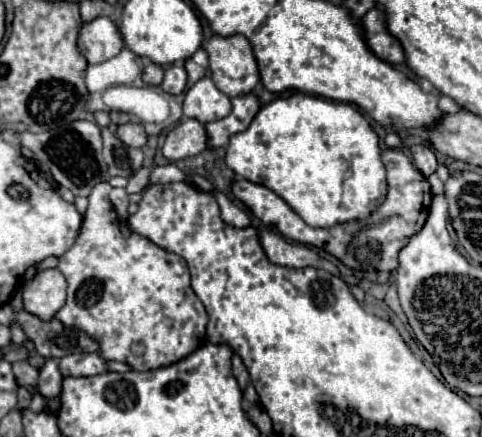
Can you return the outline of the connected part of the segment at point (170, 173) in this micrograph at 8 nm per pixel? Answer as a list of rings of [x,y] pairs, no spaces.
[[[168,164],[168,166],[156,166],[156,168],[152,168],[152,174],[150,174],[150,182],[160,182],[160,184],[164,184],[164,182],[178,182],[178,180],[184,180],[186,178],[186,174],[180,170],[180,168],[176,168],[174,164]]]

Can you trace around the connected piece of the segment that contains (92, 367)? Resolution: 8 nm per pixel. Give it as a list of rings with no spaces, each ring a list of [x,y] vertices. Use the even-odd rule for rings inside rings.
[[[98,352],[64,356],[58,366],[64,376],[98,376],[108,372],[108,362]]]

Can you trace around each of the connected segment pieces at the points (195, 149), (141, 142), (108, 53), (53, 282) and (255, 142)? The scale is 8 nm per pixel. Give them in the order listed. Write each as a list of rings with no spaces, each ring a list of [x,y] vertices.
[[[188,118],[172,128],[162,146],[162,154],[170,160],[182,160],[188,156],[196,156],[208,148],[208,132],[202,122]]]
[[[128,122],[124,126],[118,126],[116,136],[126,144],[126,146],[134,146],[134,148],[142,148],[148,142],[148,134],[144,130],[142,124],[138,122]]]
[[[100,16],[90,24],[82,24],[78,48],[86,56],[88,64],[102,64],[120,54],[124,38],[114,20]]]
[[[48,268],[38,272],[24,288],[24,310],[42,318],[44,322],[52,320],[52,316],[66,302],[68,282],[58,268]]]
[[[298,92],[292,94],[292,98],[278,98],[262,106],[250,128],[230,138],[226,166],[240,178],[274,190],[306,224],[320,228],[366,218],[386,196],[386,170],[380,160],[378,136],[372,132],[366,118],[350,104],[312,94]]]

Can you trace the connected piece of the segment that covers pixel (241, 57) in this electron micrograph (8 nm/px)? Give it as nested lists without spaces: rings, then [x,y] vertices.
[[[234,34],[230,38],[212,36],[206,42],[206,52],[210,56],[212,80],[226,96],[234,98],[248,94],[260,82],[252,46],[242,34]]]

